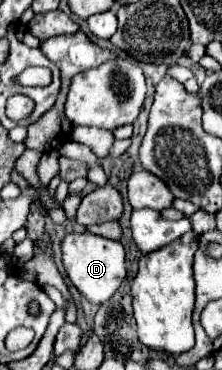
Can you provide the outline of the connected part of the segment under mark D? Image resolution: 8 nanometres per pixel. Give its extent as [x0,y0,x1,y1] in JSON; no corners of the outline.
[62,233,126,303]

